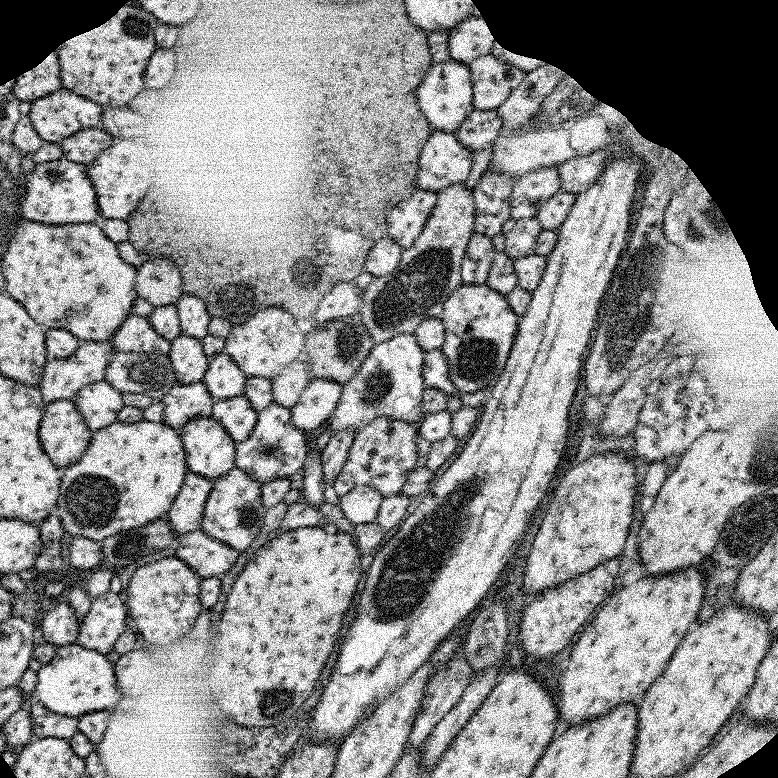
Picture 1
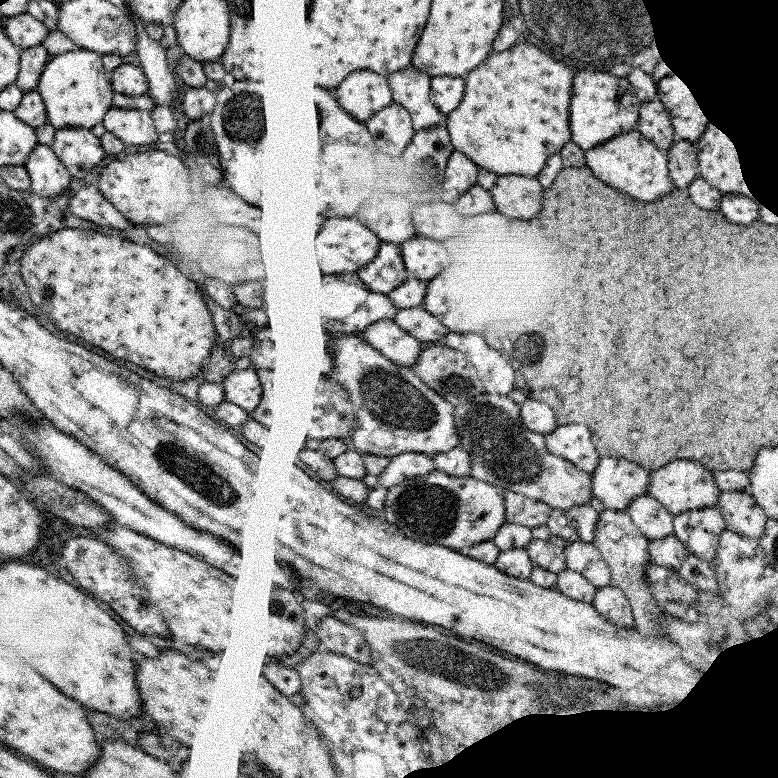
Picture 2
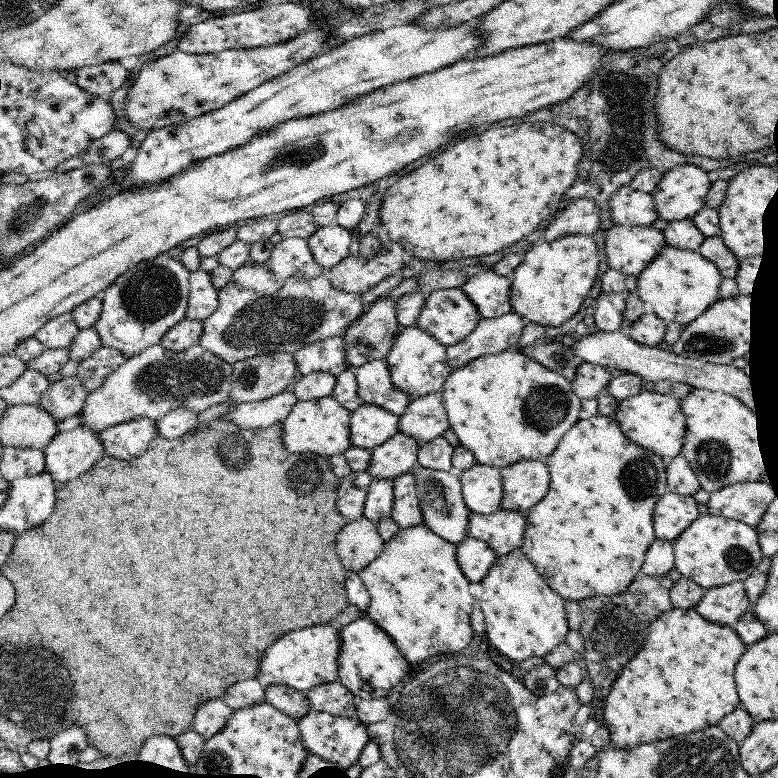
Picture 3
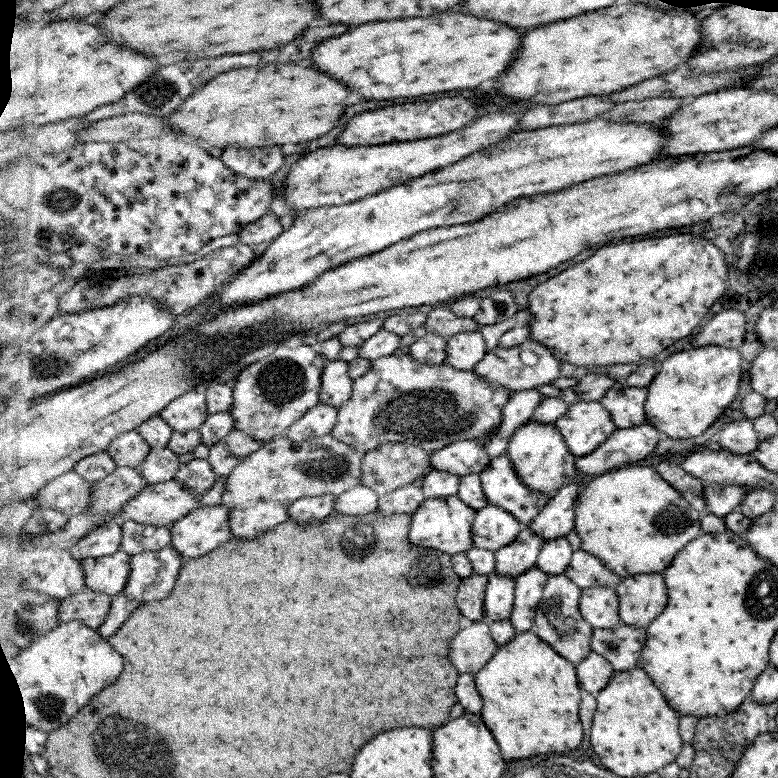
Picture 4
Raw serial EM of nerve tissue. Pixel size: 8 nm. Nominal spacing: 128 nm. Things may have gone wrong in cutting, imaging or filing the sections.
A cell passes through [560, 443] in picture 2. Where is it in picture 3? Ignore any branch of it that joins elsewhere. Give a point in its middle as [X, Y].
[134, 439]

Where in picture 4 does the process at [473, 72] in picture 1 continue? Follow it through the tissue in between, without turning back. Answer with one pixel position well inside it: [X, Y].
[110, 576]

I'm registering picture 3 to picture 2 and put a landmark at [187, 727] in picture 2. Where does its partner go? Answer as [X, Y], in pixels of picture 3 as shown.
[81, 10]

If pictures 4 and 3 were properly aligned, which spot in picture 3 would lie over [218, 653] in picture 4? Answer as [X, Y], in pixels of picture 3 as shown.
[105, 565]

